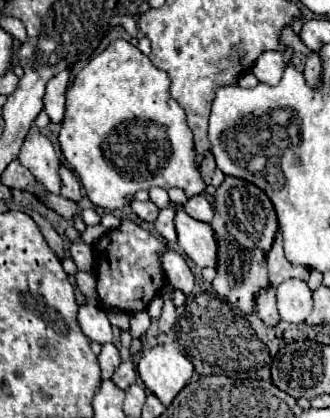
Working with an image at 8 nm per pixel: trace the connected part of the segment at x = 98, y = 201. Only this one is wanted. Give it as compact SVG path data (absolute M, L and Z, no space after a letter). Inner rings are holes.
M118 39L114 43L110 43L98 57L94 57L76 77L74 77L74 83L72 87L68 89L66 93L66 115L64 115L64 121L62 121L62 129L60 129L60 149L64 153L64 159L68 163L68 167L78 175L80 183L84 185L90 201L96 205L96 207L102 207L102 209L122 209L126 205L130 205L130 201L134 199L134 193L140 191L140 189L150 189L150 187L164 187L164 189L170 189L170 187L180 187L186 197L194 197L194 195L202 195L206 191L206 183L204 179L200 177L198 169L196 169L196 163L194 163L194 143L192 143L192 131L188 131L188 125L186 125L186 115L184 115L184 109L170 97L170 79L164 71L160 71L158 67L152 65L152 61L134 45L130 45L128 41L124 39Z

